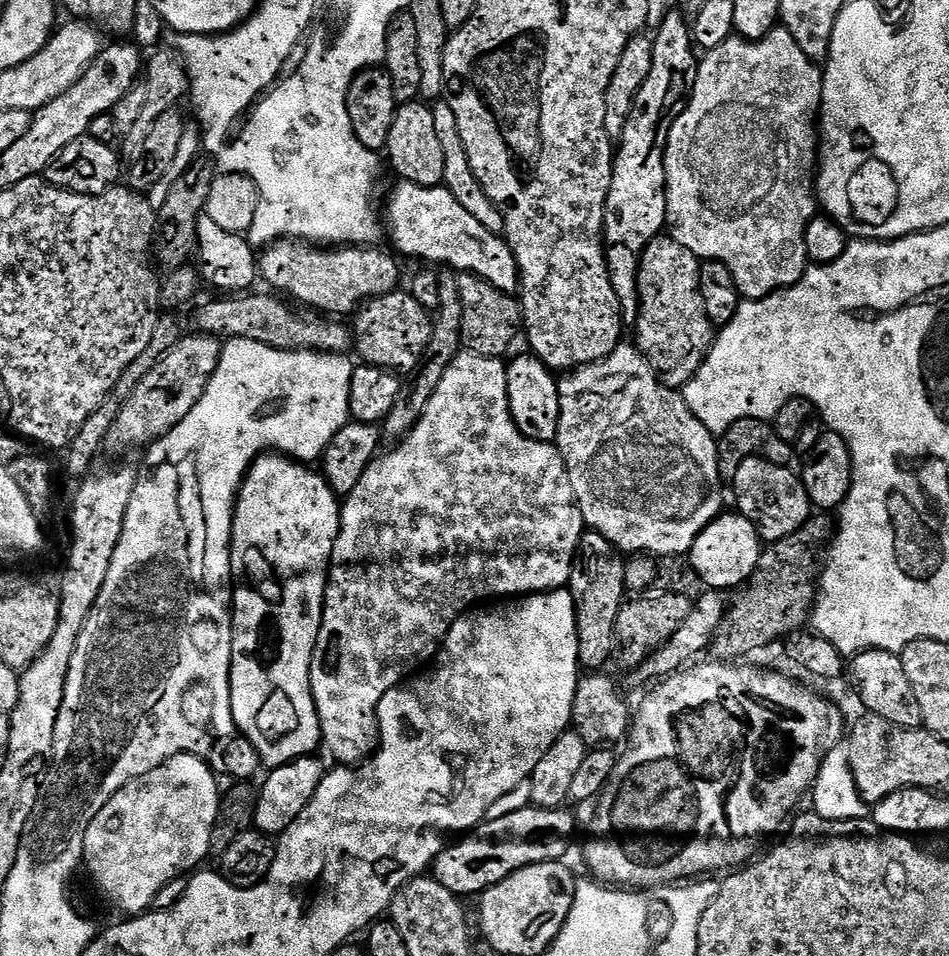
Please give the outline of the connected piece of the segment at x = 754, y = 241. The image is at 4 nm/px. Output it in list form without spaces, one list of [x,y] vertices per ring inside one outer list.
[[[783,26],[772,28],[770,34],[766,34],[761,40],[746,40],[742,36],[733,35],[731,40],[722,42],[722,46],[707,49],[703,53],[696,70],[696,81],[684,109],[678,113],[672,129],[668,131],[668,141],[664,147],[664,189],[670,235],[679,244],[686,246],[686,250],[693,252],[697,260],[717,260],[725,264],[730,274],[734,274],[736,288],[744,300],[761,300],[773,296],[775,292],[781,292],[791,284],[797,284],[810,267],[806,254],[806,226],[810,226],[810,222],[818,214],[818,113],[823,85],[824,73],[817,61],[811,60],[804,53],[802,46],[794,42],[794,34],[790,34],[790,30]]]

